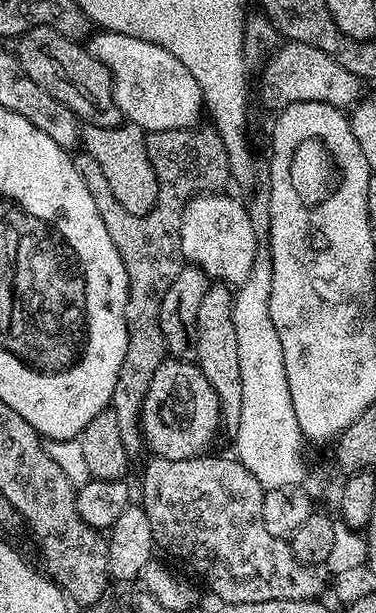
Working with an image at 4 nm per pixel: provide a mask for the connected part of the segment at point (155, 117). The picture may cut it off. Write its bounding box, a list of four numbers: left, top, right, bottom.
[87,30,203,133]

